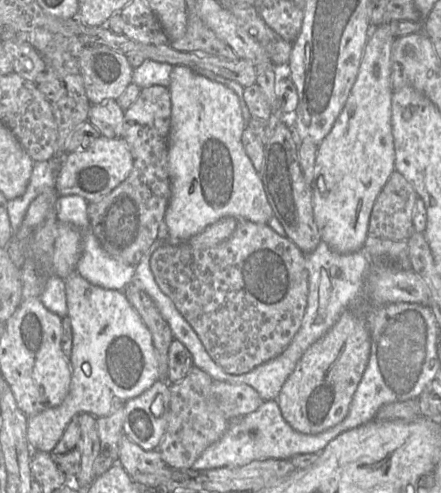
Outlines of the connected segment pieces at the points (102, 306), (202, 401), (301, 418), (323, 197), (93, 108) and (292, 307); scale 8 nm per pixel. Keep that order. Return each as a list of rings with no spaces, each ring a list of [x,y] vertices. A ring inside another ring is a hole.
[[[74,271],[72,274],[70,274],[65,279],[65,282],[66,282],[66,300],[67,300],[67,309],[68,309],[67,317],[70,319],[72,335],[73,335],[72,353],[69,358],[69,363],[72,371],[70,391],[65,400],[59,406],[56,406],[54,408],[49,408],[32,416],[29,416],[28,425],[27,425],[27,438],[32,449],[36,451],[43,451],[49,453],[55,448],[55,446],[61,439],[68,424],[72,420],[76,419],[76,417],[79,414],[88,413],[97,418],[111,415],[118,408],[122,407],[128,400],[142,394],[144,391],[150,388],[155,381],[159,379],[158,360],[156,357],[155,348],[153,346],[151,333],[147,328],[147,326],[142,321],[137,311],[132,307],[132,305],[127,300],[123,290],[109,290],[93,285],[90,282],[88,282],[86,279],[84,279],[82,276],[80,276],[77,273],[77,271]]]
[[[193,365],[181,381],[169,384],[169,420],[163,439],[158,447],[160,456],[168,467],[178,470],[190,469],[201,453],[208,446],[217,441],[227,430],[229,421],[209,400],[209,390],[213,381],[214,380],[206,372]]]
[[[361,302],[359,307],[351,307],[343,312],[333,327],[304,352],[293,372],[283,383],[276,401],[284,420],[295,431],[315,435],[335,426],[346,417],[371,350],[370,333],[365,319],[367,310],[362,307]]]
[[[389,24],[371,30],[345,106],[330,133],[317,146],[310,183],[314,221],[321,241],[341,254],[363,248],[375,200],[395,171],[391,127],[391,48],[395,39]]]
[[[107,100],[97,105],[90,104],[87,121],[98,130],[100,136],[122,138],[123,114],[117,100]]]
[[[248,220],[237,221],[234,233],[227,240],[214,247],[198,249],[187,245],[187,243],[178,245],[164,244],[150,257],[150,269],[161,291],[172,300],[177,310],[196,332],[207,353],[214,362],[229,374],[247,373],[256,366],[280,355],[299,330],[306,311],[308,299],[306,255],[304,255],[291,240],[278,235],[269,227],[268,223],[258,224]]]

